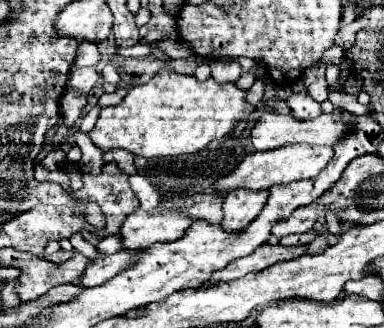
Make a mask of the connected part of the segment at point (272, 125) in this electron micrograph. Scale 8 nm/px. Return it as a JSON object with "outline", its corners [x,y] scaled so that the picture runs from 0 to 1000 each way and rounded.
{"outline":[[[688,345],[688,357],[667,375],[667,387],[656,393],[656,442],[667,460],[703,460],[703,454],[724,454],[755,436],[807,436],[807,442],[859,442],[870,448],[870,436],[880,436],[880,424],[891,424],[891,412],[901,412],[901,399],[911,399],[911,387],[901,387],[901,375],[891,375],[891,351],[833,351],[828,363],[807,363],[807,369],[771,369],[755,351],[719,351],[719,345]]]}

